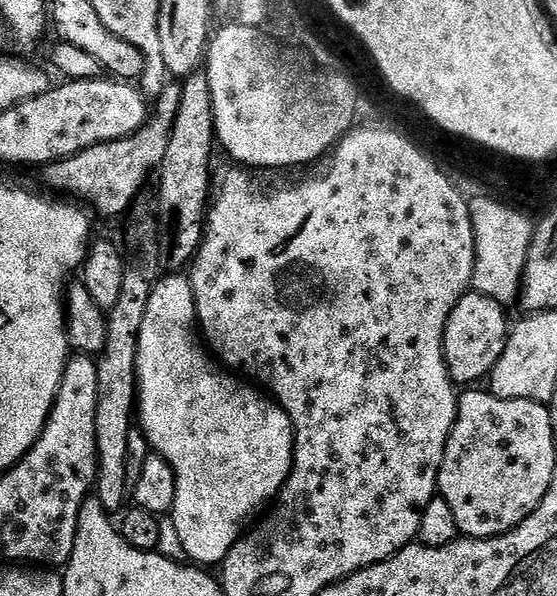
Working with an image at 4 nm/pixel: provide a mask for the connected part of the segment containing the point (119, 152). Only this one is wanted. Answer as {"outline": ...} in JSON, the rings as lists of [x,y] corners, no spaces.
{"outline":[[[169,83],[167,90],[163,90],[163,94],[159,94],[152,105],[151,117],[138,132],[132,132],[127,138],[96,144],[79,154],[44,165],[46,186],[57,192],[74,192],[82,196],[89,200],[88,207],[101,216],[123,215],[132,206],[133,199],[140,194],[141,187],[148,182],[149,175],[152,172],[154,175],[160,169],[163,154],[167,154],[167,142],[179,114],[179,102],[183,102],[181,87],[180,83]]]}

